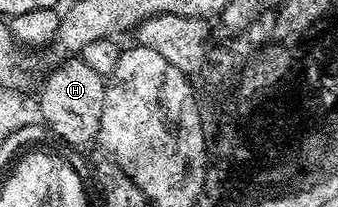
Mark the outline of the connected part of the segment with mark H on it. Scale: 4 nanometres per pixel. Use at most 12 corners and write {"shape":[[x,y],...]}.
{"shape":[[70,57],[36,95],[74,147],[98,138],[107,80]]}

